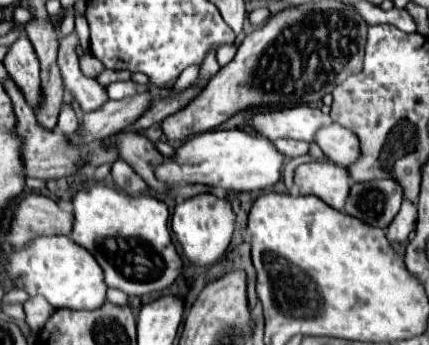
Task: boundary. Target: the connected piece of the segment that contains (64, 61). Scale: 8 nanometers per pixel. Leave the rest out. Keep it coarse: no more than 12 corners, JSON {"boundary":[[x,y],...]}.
{"boundary":[[77,32],[61,40],[57,66],[81,112],[105,104],[105,88],[79,70]]}

